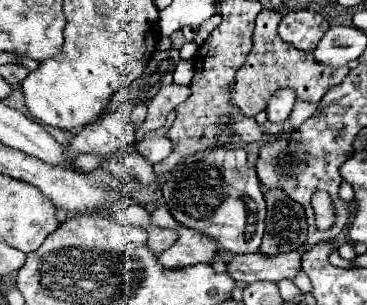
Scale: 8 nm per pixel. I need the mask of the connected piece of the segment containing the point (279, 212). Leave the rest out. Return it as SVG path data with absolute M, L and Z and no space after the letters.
M265 188L267 230L261 252L267 256L283 254L303 246L307 238L307 218L301 204L291 200L281 188Z

